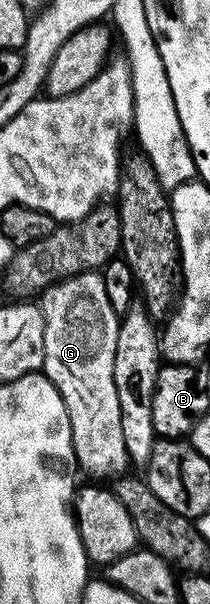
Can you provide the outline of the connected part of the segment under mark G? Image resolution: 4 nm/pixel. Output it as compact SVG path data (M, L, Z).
M100 271L73 276L73 320L61 320L61 288L63 280L50 284L39 296L45 323L43 375L59 390L67 406L78 469L84 475L116 478L131 464L127 442L123 442L123 418L113 373L119 314L107 302Z

